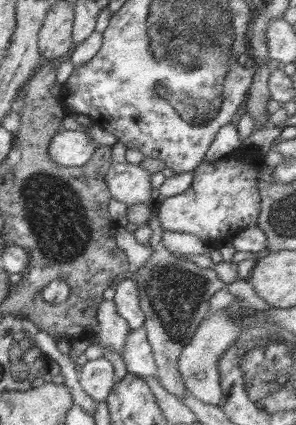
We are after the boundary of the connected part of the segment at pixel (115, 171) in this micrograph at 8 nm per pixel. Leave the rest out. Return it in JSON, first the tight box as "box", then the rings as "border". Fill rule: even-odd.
{"box":[105,143,152,206],"border":[[[114,143],[112,146],[112,163],[105,177],[107,190],[111,199],[117,199],[127,206],[150,202],[152,195],[151,174],[140,165],[132,165],[125,159],[127,148],[122,143]]]}

